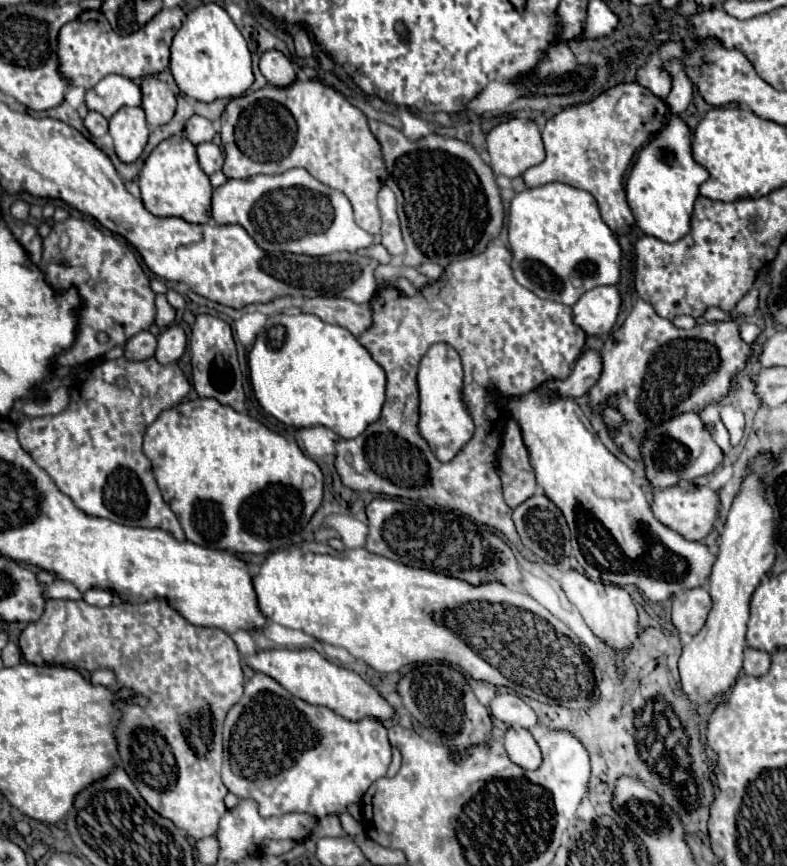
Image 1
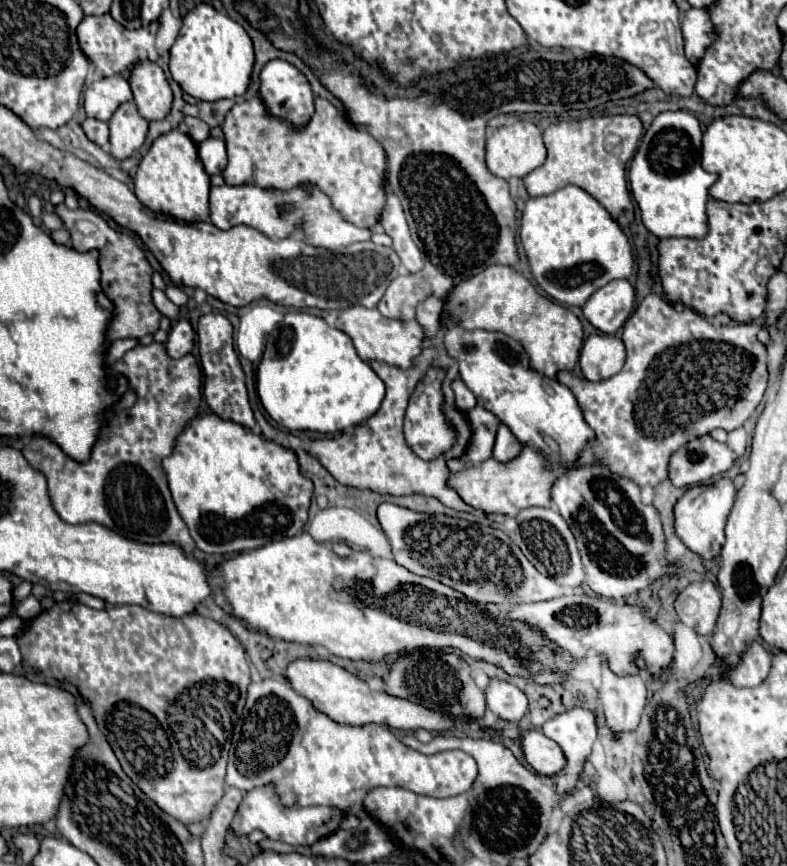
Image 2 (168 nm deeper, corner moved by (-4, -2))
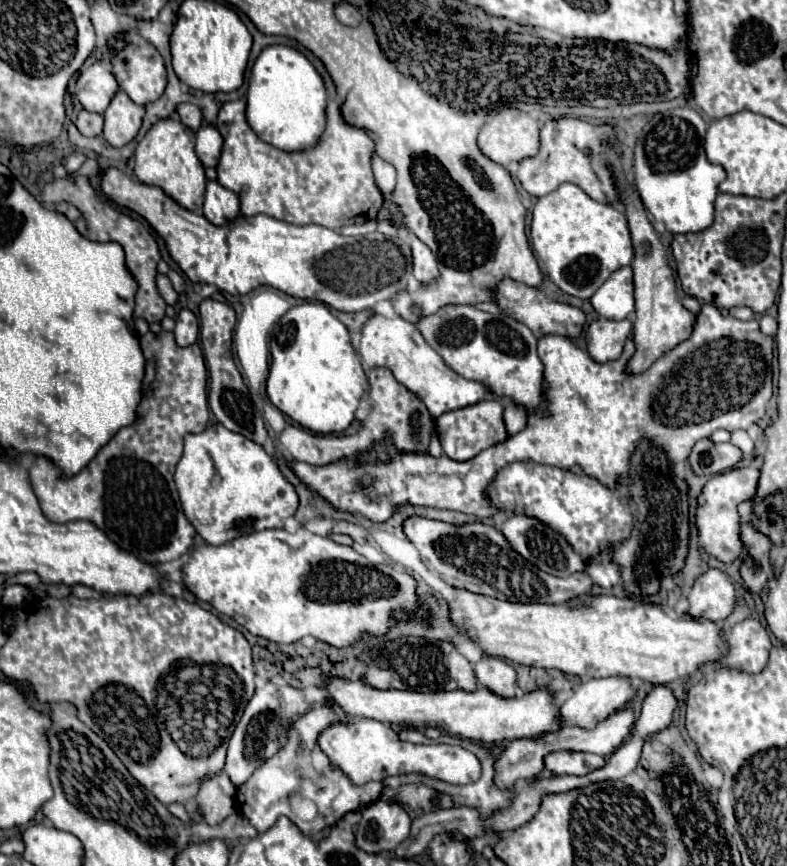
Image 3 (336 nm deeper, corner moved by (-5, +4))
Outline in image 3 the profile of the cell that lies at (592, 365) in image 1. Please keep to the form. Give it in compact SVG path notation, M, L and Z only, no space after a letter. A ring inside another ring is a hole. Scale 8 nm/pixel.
M598 318L586 330L586 348L596 362L610 362L622 354L624 342L630 336L630 320Z

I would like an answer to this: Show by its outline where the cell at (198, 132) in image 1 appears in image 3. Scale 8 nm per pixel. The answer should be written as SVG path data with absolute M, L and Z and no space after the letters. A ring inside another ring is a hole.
M186 102L186 104L178 104L176 112L178 112L180 120L182 120L188 128L192 128L194 132L200 128L200 122L202 122L202 112L200 112L200 108L198 108L198 106L188 104L188 102Z

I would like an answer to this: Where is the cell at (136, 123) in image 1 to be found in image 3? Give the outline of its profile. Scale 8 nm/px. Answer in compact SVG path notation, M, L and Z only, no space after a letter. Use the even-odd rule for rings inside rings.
M118 90L104 112L104 132L102 136L116 148L134 140L142 126L144 108L134 104L126 92Z

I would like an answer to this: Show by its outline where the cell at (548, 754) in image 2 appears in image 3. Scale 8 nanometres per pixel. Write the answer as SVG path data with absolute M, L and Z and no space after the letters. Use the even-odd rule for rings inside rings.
M552 752L544 760L546 768L558 776L586 776L606 764L606 760L598 754L584 754L584 752Z

